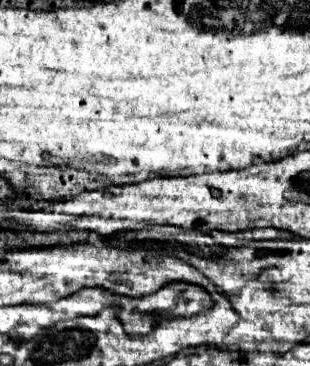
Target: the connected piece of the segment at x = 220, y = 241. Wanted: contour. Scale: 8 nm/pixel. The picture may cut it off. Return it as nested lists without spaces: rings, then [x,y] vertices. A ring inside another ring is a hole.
[[[211,231],[210,235],[212,238],[216,238],[216,245],[222,245],[225,247],[233,247],[240,246],[241,244],[249,244],[250,242],[245,242],[245,240],[241,240],[239,238],[239,234],[241,232],[229,233],[229,232],[221,232],[221,231]]]

